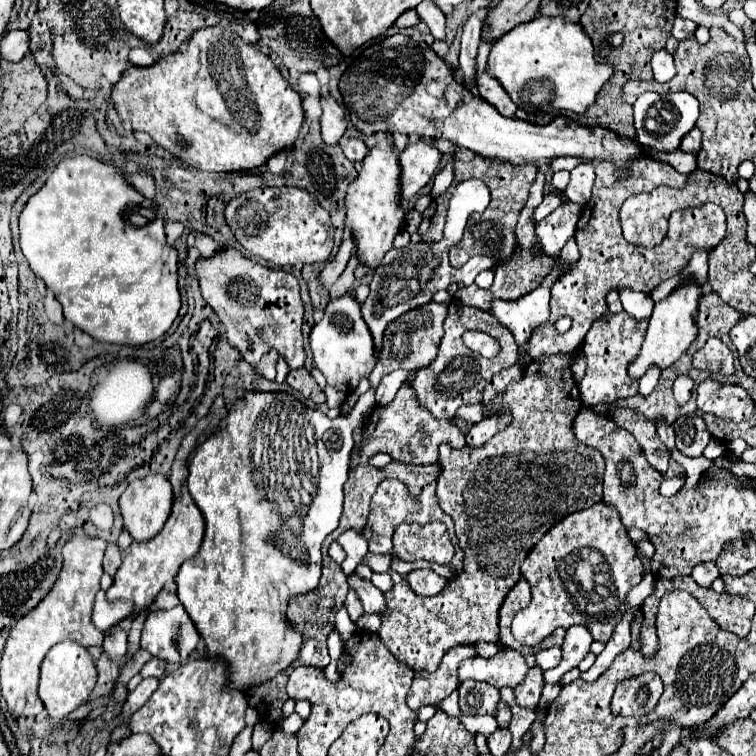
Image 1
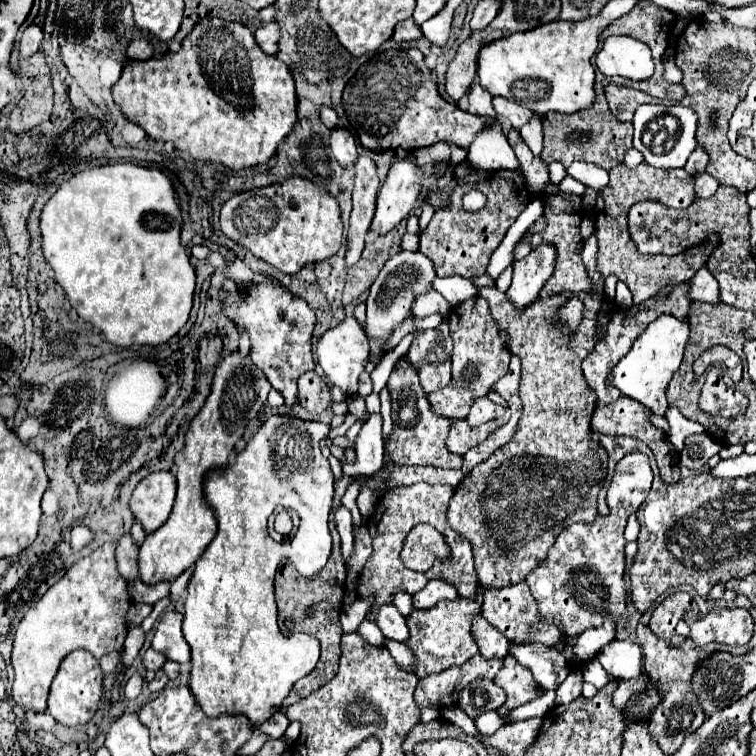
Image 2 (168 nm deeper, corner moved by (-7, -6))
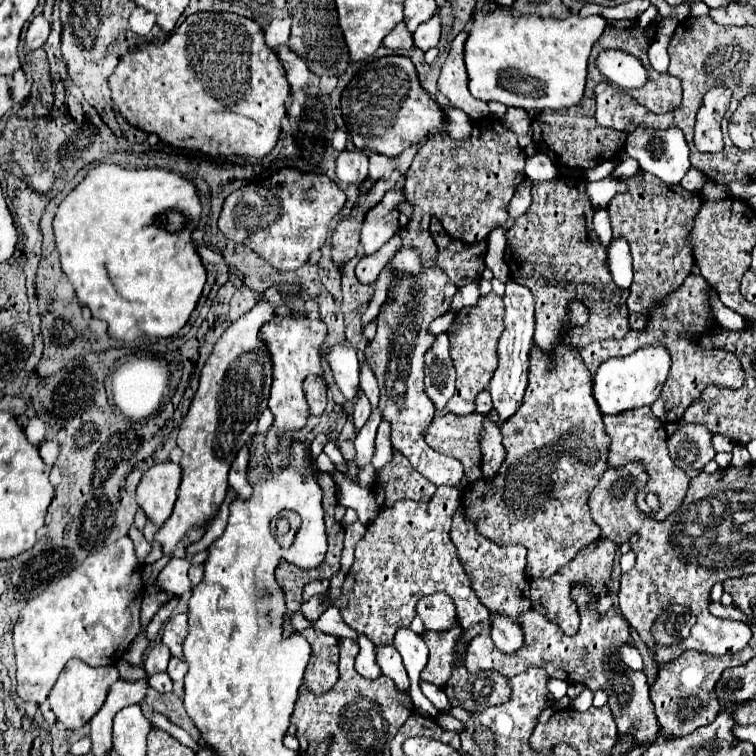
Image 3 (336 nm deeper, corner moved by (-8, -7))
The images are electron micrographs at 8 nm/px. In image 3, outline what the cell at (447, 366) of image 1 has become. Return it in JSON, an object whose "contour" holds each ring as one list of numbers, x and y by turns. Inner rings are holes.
{"contour":[[494,292,482,296,474,306,468,306,468,308,462,308,456,312,454,322,448,330,450,352,452,352,452,360,456,366,456,392,446,404,448,412,454,412,458,416,472,414,474,398,478,396,478,392,488,388,488,384,496,372,496,366,498,366,496,344,504,330,502,316,504,316,504,302]]}

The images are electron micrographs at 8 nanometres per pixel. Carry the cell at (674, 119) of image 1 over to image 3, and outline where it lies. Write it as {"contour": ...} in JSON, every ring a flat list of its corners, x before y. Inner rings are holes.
{"contour":[[638,126,626,138,626,154,638,160,644,172,650,172,668,186,674,186,684,178,690,160,686,158,686,146,670,146,670,136,684,136,684,132,678,126,658,130]]}

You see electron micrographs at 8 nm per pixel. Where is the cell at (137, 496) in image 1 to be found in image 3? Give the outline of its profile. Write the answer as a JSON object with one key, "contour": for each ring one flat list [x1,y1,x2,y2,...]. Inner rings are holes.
{"contour":[[162,462,152,466,140,480,136,500,150,522,162,526,172,514,176,492,180,486,180,466,176,462]]}

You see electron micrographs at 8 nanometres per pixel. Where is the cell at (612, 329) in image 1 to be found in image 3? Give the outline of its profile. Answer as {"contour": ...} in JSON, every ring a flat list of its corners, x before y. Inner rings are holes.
{"contour":[[690,274,684,284,668,294,658,306,652,308,652,314,648,314,648,322,644,330,630,330,622,339,604,340,604,342,592,342,586,348,582,348,582,360,590,374,596,374,600,362,606,362,612,356,628,356,634,350,638,350,644,344,664,344,672,354,672,370,668,380,664,382,660,392,660,398,651,406,655,416,660,416,662,422,678,422,682,418,684,408,698,398,698,394,708,384,738,388,744,382,744,370,734,353,725,350,700,350,698,346,692,346,692,342,714,322,710,304,708,304,708,282,702,276]]}

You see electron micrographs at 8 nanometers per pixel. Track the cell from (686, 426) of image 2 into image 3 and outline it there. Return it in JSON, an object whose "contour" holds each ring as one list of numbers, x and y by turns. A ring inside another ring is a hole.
{"contour":[[718,433,713,434,712,445,717,453,732,452,734,448,734,443,730,440,730,438]]}

